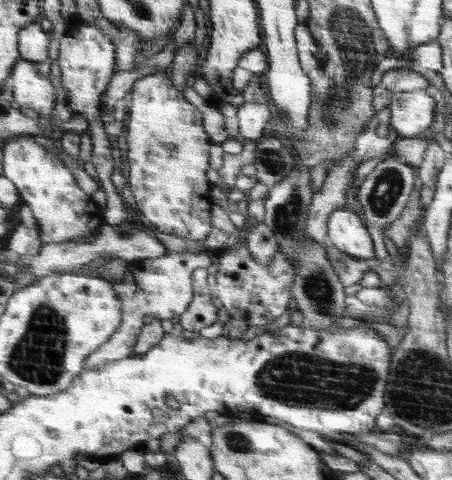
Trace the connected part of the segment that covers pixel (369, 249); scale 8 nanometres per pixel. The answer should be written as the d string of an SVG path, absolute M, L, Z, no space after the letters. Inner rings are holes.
M350 207L335 210L328 217L327 237L328 244L358 260L368 260L375 255L366 223Z

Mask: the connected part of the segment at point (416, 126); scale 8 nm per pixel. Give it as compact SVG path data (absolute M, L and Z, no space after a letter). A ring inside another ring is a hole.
M424 89L393 93L389 109L392 127L399 137L422 137L435 120L435 98Z

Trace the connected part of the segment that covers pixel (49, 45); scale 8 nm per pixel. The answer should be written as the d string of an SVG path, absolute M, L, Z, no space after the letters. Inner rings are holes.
M32 23L20 33L20 50L24 60L49 61L56 52L56 47L51 34L40 23Z

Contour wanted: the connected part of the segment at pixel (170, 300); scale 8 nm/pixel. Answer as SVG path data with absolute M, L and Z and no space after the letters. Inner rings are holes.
M170 251L166 256L157 259L140 260L131 263L123 281L115 284L115 291L123 304L123 321L115 335L88 357L85 372L100 368L109 362L123 360L135 354L140 335L146 324L146 316L158 317L162 320L184 314L194 300L194 272L198 268L208 269L214 260L205 252L191 253Z

